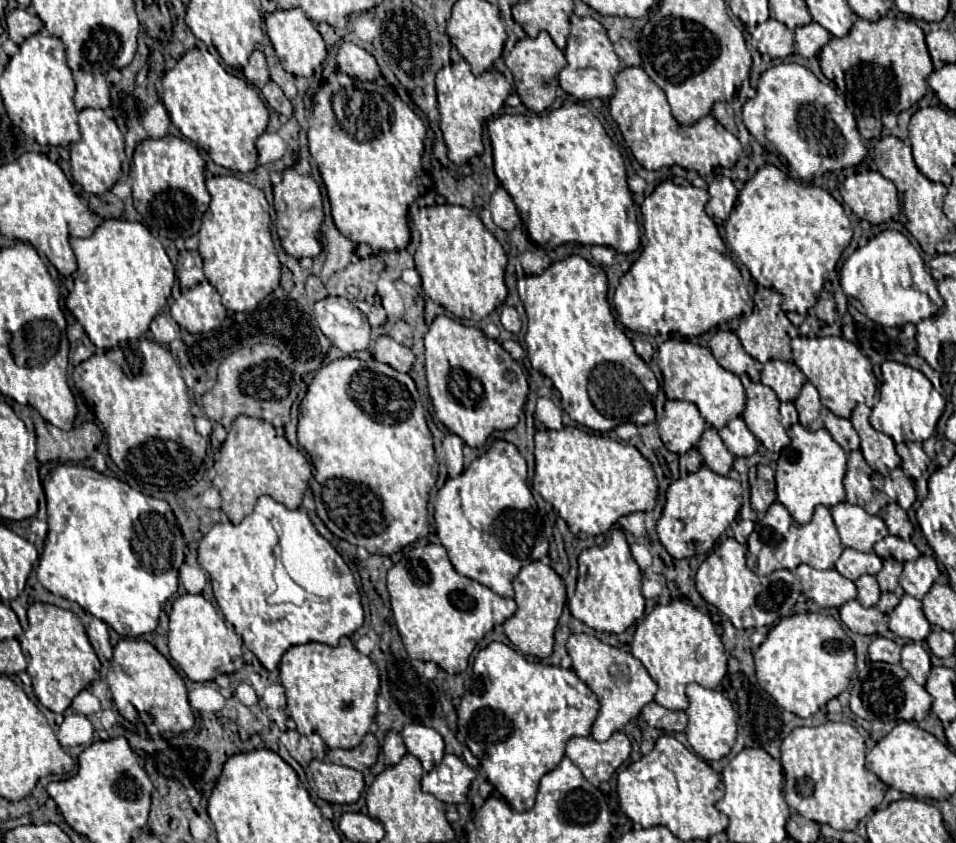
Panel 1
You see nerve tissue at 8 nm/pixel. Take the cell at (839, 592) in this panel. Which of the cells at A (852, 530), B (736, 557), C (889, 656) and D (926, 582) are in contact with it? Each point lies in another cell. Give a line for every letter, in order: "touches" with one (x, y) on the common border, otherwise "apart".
A: apart
B: touches (799, 582)
C: apart
D: apart

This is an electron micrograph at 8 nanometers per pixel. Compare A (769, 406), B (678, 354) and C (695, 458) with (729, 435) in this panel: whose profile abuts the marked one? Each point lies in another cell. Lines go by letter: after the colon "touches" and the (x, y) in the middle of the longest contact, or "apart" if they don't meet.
A: touches (750, 430)
B: touches (729, 421)
C: apart

